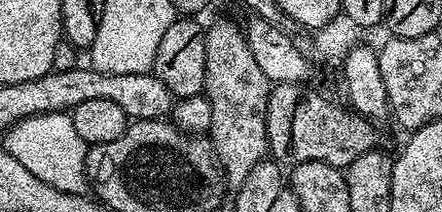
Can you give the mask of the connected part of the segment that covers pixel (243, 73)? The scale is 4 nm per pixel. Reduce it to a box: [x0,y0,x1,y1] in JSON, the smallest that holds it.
[203,20,271,190]

